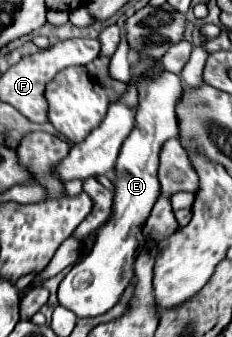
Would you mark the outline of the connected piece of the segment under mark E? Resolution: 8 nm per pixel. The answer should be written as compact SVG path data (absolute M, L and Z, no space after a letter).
M144 54L134 56L130 62L130 78L138 88L138 112L136 124L130 136L124 140L116 166L114 166L114 202L112 216L106 224L96 228L90 250L78 264L64 276L58 288L58 300L64 308L72 310L76 318L94 318L106 314L114 304L120 302L124 290L136 280L134 260L144 248L142 226L150 216L152 206L160 194L158 182L158 152L168 138L178 136L176 104L182 96L180 76L168 70L156 70L158 60L146 58Z

